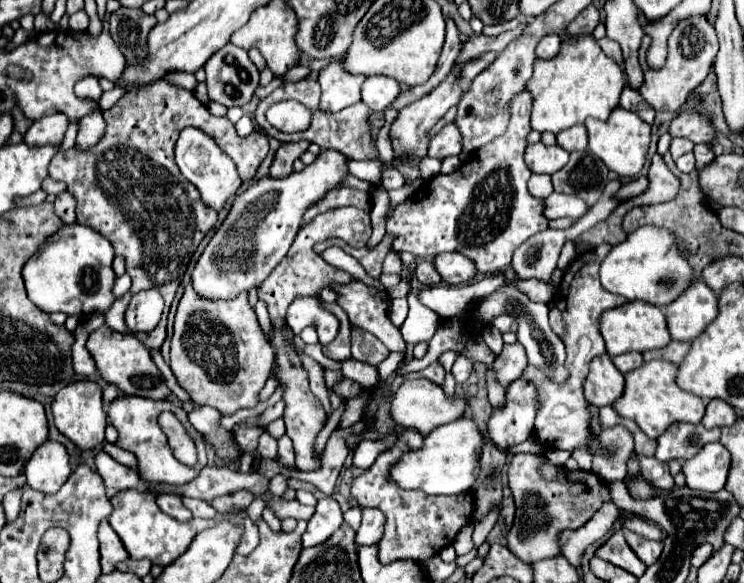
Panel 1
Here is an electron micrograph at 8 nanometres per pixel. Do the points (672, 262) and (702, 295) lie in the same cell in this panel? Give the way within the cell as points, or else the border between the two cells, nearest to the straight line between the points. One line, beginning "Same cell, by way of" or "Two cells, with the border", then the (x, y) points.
Two cells, with the border (663, 309), (669, 303), (678, 299), (679, 295), (682, 295), (683, 291), (686, 291), (687, 287), (690, 287), (690, 284), (698, 278)

